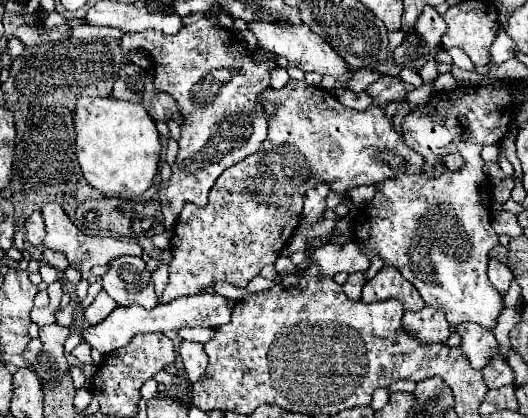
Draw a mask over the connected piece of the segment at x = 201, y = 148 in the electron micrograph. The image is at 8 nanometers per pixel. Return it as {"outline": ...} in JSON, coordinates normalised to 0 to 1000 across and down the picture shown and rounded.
{"outline":[[[373,48],[339,81],[316,86],[316,81],[297,81],[297,72],[271,72],[271,77],[239,79],[229,96],[229,120],[237,139],[244,141],[252,120],[278,120],[290,139],[294,153],[294,206],[297,215],[324,225],[335,244],[339,273],[347,282],[343,297],[343,330],[339,330],[339,368],[331,392],[324,392],[324,426],[316,435],[301,440],[301,483],[309,498],[313,517],[313,541],[316,550],[328,550],[347,488],[362,483],[369,493],[388,493],[392,488],[392,464],[407,431],[422,416],[426,402],[449,392],[453,383],[468,378],[472,368],[487,364],[498,344],[498,330],[506,330],[506,292],[509,273],[494,258],[491,268],[483,263],[491,254],[487,234],[494,230],[498,215],[513,206],[513,172],[525,163],[525,144],[498,115],[494,144],[487,139],[487,124],[475,124],[460,100],[441,105],[441,77],[415,67],[400,57],[396,48]]]}

